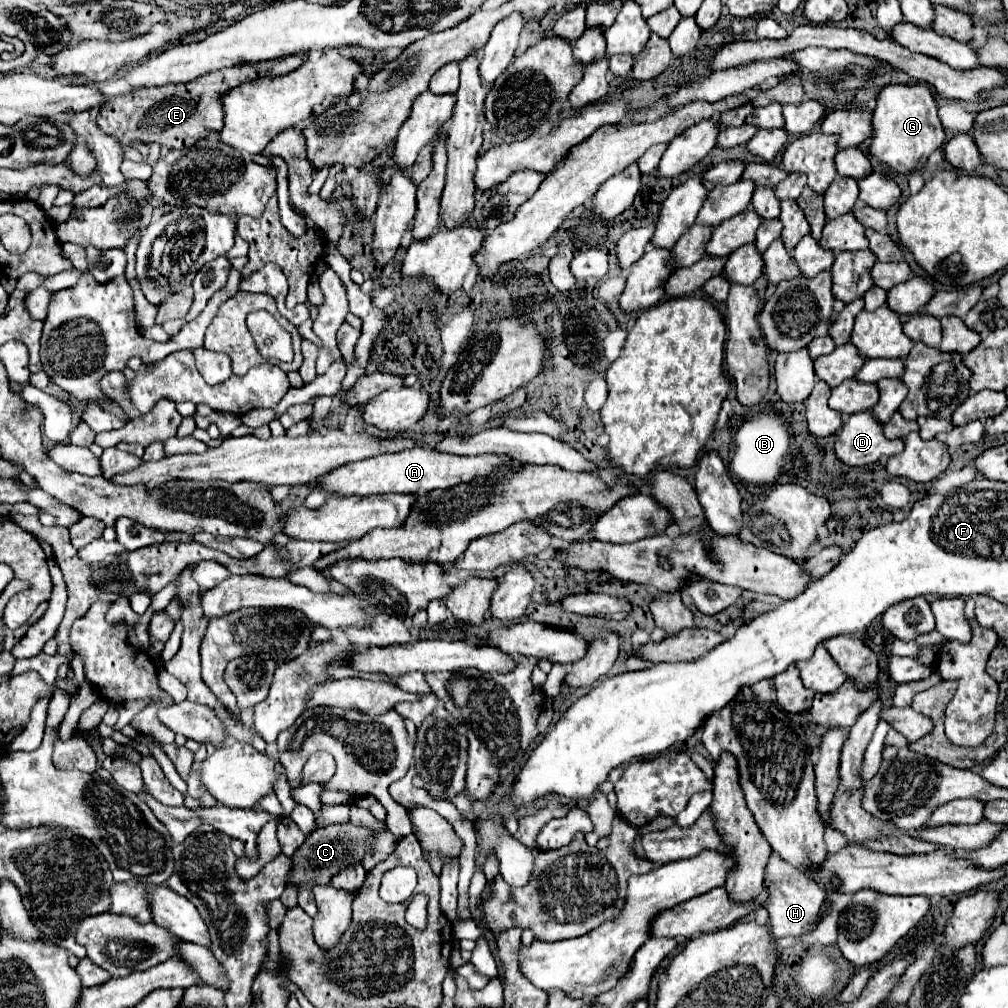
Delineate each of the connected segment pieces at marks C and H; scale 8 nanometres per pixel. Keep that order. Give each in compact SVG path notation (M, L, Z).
M333 824L325 828L317 828L303 846L293 854L293 872L289 882L297 884L299 890L311 890L315 884L329 884L331 876L335 876L341 868L349 866L353 860L361 860L365 854L363 840L369 836L369 830L355 828L351 824Z
M771 854L771 858L769 858L765 888L767 888L769 896L763 906L769 910L771 934L775 938L785 938L785 936L801 938L815 930L815 926L819 924L819 910L823 908L823 904L827 900L827 890L819 888L809 876L801 874L791 864L783 862L783 858L779 858L777 854Z

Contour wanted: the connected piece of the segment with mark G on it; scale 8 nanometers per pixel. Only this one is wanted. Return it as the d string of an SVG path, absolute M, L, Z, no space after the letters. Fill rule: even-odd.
M893 84L885 86L877 96L877 108L873 112L873 140L869 146L869 152L877 156L877 160L889 164L893 170L901 174L909 174L911 170L917 170L923 166L923 162L929 158L929 154L945 144L945 132L943 124L937 116L937 102L925 84Z

